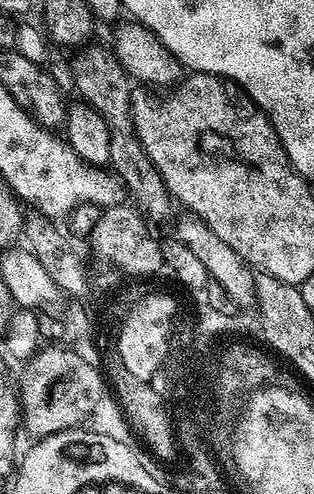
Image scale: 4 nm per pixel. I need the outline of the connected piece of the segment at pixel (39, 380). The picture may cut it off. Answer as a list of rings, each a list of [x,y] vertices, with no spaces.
[[[43,346],[24,363],[26,372],[22,375],[22,391],[20,387],[20,413],[24,418],[24,431],[34,435],[35,440],[79,426],[99,395],[98,376],[102,371],[93,367],[94,363],[77,350],[55,346]]]

